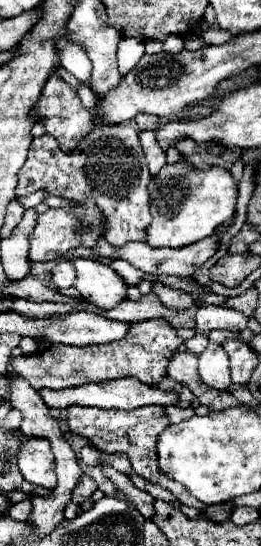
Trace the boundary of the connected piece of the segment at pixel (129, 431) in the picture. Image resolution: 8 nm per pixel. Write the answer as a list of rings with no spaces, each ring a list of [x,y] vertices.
[[[68,406],[68,428],[72,434],[84,436],[90,442],[94,442],[96,448],[108,452],[108,454],[126,454],[130,458],[130,464],[138,476],[142,476],[146,482],[158,484],[166,490],[170,490],[184,506],[192,506],[198,510],[204,510],[206,504],[198,502],[182,484],[174,482],[172,478],[166,478],[162,470],[158,470],[158,456],[156,456],[156,440],[162,430],[170,426],[170,418],[166,414],[164,406],[142,406],[138,410],[102,410],[94,406]]]

